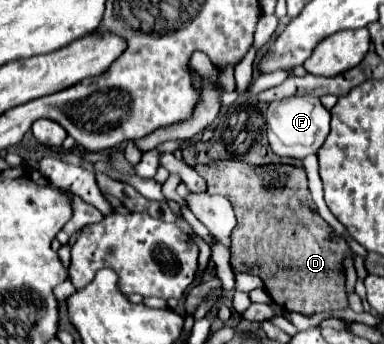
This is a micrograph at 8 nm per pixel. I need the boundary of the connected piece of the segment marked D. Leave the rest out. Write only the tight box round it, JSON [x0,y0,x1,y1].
[196,161,352,317]

